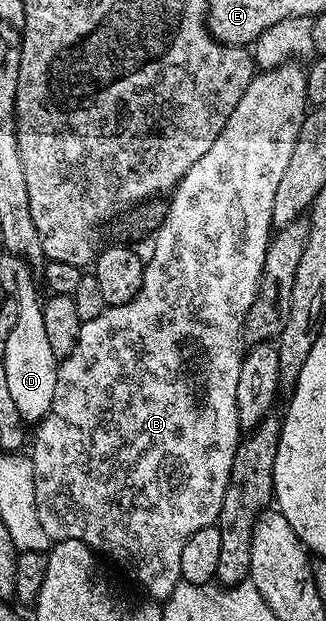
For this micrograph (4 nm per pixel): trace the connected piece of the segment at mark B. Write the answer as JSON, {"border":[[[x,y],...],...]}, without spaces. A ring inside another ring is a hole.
{"border":[[[286,63],[280,65],[278,69],[266,69],[254,76],[253,82],[247,87],[247,91],[243,91],[239,103],[235,103],[235,111],[231,111],[231,115],[227,119],[223,131],[219,131],[219,139],[215,139],[215,143],[211,143],[207,155],[203,155],[203,159],[199,159],[199,163],[195,163],[195,167],[191,167],[191,171],[187,171],[187,175],[183,175],[183,179],[177,184],[176,189],[173,190],[171,196],[168,198],[168,201],[170,200],[169,214],[166,215],[165,222],[158,227],[157,233],[155,232],[155,236],[153,237],[155,251],[153,252],[153,258],[145,262],[143,287],[139,291],[139,295],[135,295],[135,299],[131,299],[131,303],[127,303],[126,305],[111,305],[106,307],[103,315],[99,315],[99,319],[81,322],[81,330],[79,331],[79,339],[75,343],[75,351],[71,351],[71,355],[60,358],[57,367],[57,378],[55,379],[55,399],[51,399],[51,411],[36,426],[37,438],[33,441],[33,453],[31,452],[33,478],[35,479],[35,511],[39,511],[39,523],[43,523],[43,531],[47,531],[50,542],[62,541],[63,539],[79,539],[83,543],[87,543],[93,548],[94,553],[104,555],[106,558],[109,556],[111,560],[118,561],[123,568],[130,569],[133,572],[134,579],[149,592],[146,594],[158,603],[168,601],[172,592],[175,591],[176,585],[182,582],[181,572],[179,571],[179,558],[183,556],[183,546],[187,543],[187,539],[191,539],[191,535],[195,535],[195,531],[214,524],[219,515],[219,507],[223,507],[223,495],[227,491],[227,479],[231,475],[231,463],[235,463],[235,451],[243,436],[239,411],[237,410],[237,400],[235,399],[235,390],[239,388],[239,367],[241,366],[242,356],[247,348],[246,342],[243,340],[245,320],[257,298],[257,288],[261,282],[263,263],[265,262],[267,247],[271,240],[275,190],[279,187],[279,179],[283,179],[283,171],[287,171],[287,163],[291,163],[291,155],[295,151],[295,143],[299,139],[299,131],[303,127],[307,116],[305,105],[307,106],[308,101],[309,79],[306,70],[301,70],[297,66],[297,63]]]}

